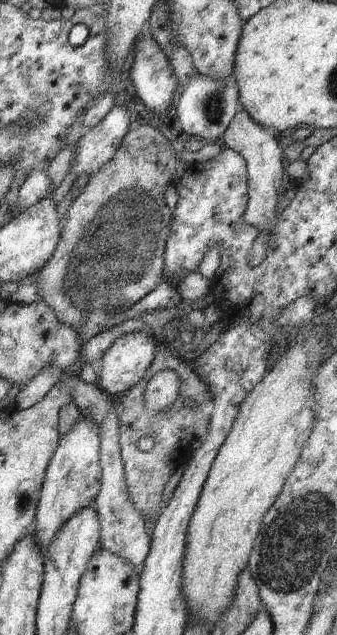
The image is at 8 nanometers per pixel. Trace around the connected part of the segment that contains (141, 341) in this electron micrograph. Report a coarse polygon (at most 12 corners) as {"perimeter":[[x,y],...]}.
{"perimeter":[[125,333],[102,356],[97,384],[110,397],[129,390],[158,346]]}

